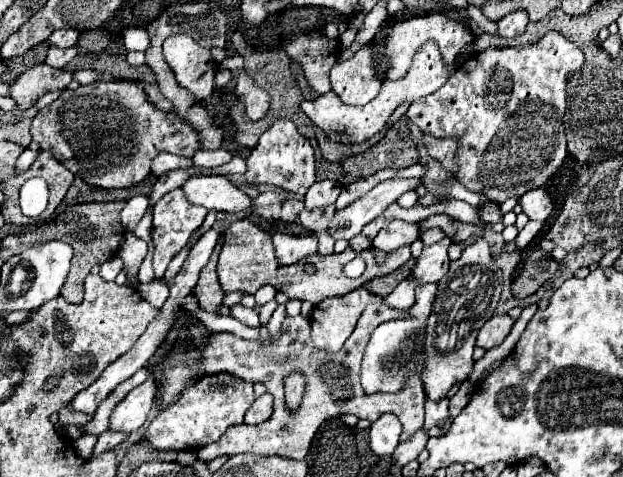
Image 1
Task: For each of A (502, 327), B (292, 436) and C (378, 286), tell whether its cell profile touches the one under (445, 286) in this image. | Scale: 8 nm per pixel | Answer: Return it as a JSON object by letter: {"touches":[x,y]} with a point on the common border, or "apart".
{"A":{"touches":[481,327]},"B":{"touches":[421,381]},"C":"apart"}

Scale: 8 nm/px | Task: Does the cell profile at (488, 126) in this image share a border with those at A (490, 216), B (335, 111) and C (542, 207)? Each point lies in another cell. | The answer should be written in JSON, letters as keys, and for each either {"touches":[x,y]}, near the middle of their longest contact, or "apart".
{"A":{"touches":[493,201]},"B":{"touches":[431,92]},"C":{"touches":[531,189]}}

